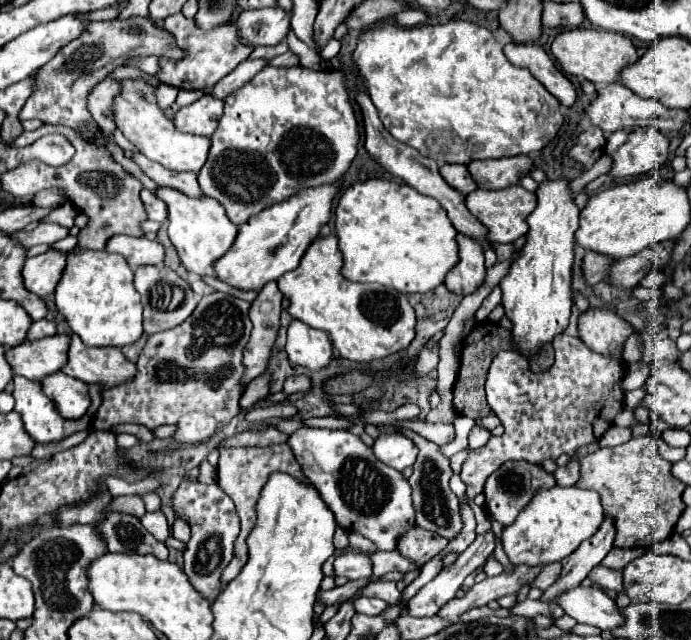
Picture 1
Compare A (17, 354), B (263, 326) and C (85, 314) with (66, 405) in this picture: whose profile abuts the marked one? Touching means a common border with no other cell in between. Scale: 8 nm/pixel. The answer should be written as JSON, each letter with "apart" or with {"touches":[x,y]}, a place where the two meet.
{"A":{"touches":[51,374]},"B":"apart","C":"apart"}

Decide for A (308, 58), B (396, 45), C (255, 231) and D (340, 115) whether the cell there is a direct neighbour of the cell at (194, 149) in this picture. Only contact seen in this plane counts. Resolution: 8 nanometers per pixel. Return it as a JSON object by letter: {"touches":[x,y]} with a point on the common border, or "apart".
{"A":"apart","B":"apart","C":"apart","D":{"touches":[207,155]}}

